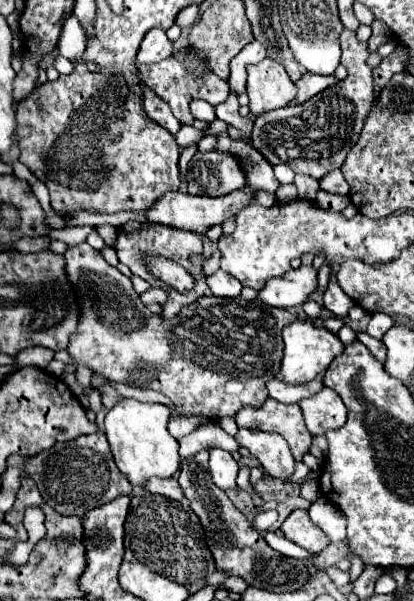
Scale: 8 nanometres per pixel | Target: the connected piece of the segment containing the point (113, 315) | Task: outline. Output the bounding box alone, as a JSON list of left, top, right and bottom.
[68,242,296,420]

